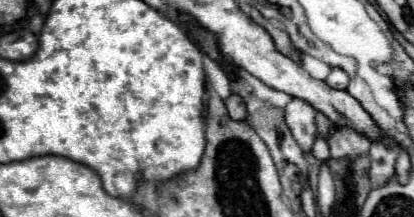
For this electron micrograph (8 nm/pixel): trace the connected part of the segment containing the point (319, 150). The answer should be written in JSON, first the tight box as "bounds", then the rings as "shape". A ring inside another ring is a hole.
{"bounds":[313,134,329,162],"shape":[[[317,134],[317,136],[315,136],[313,154],[315,154],[315,158],[319,158],[321,162],[325,162],[325,160],[329,158],[329,144],[327,144],[327,140],[325,140],[321,134]]]}

